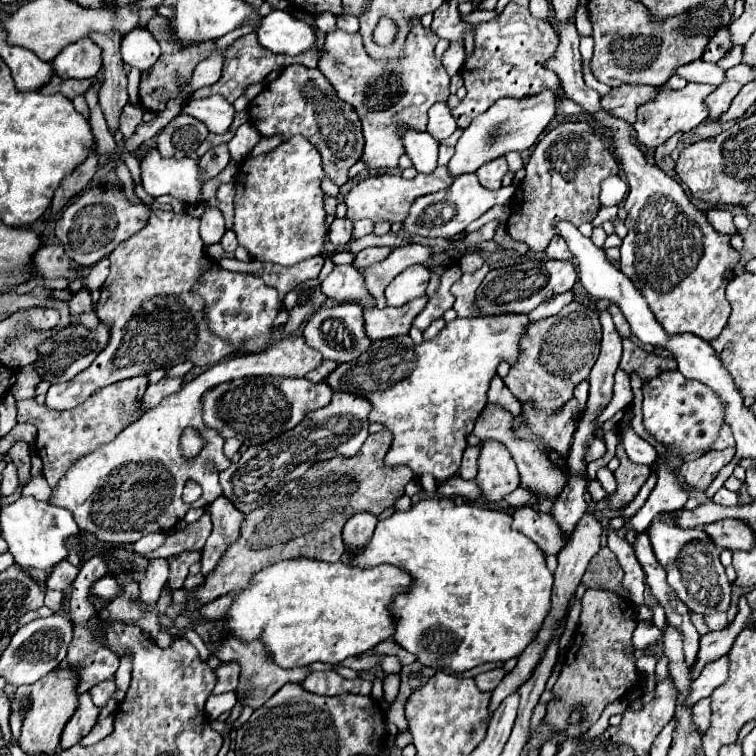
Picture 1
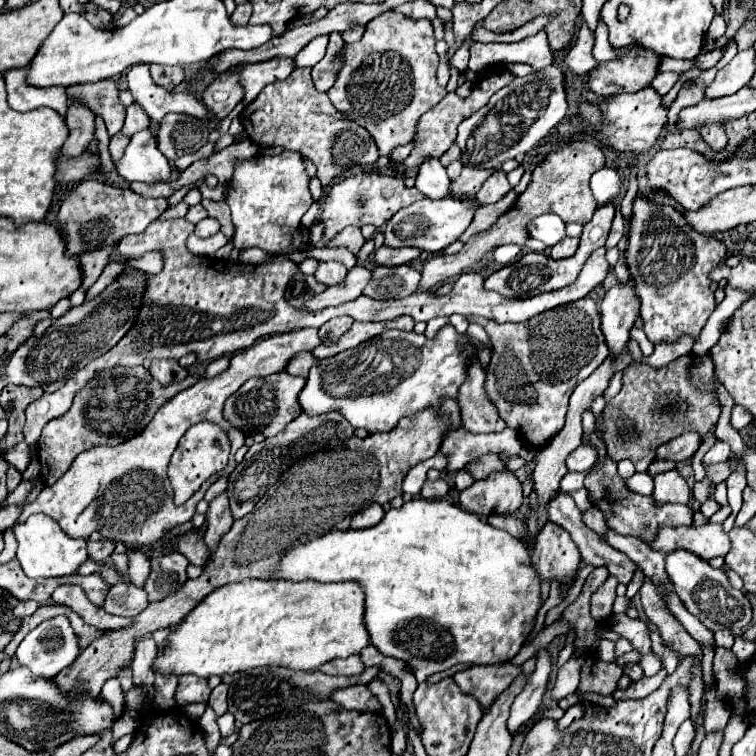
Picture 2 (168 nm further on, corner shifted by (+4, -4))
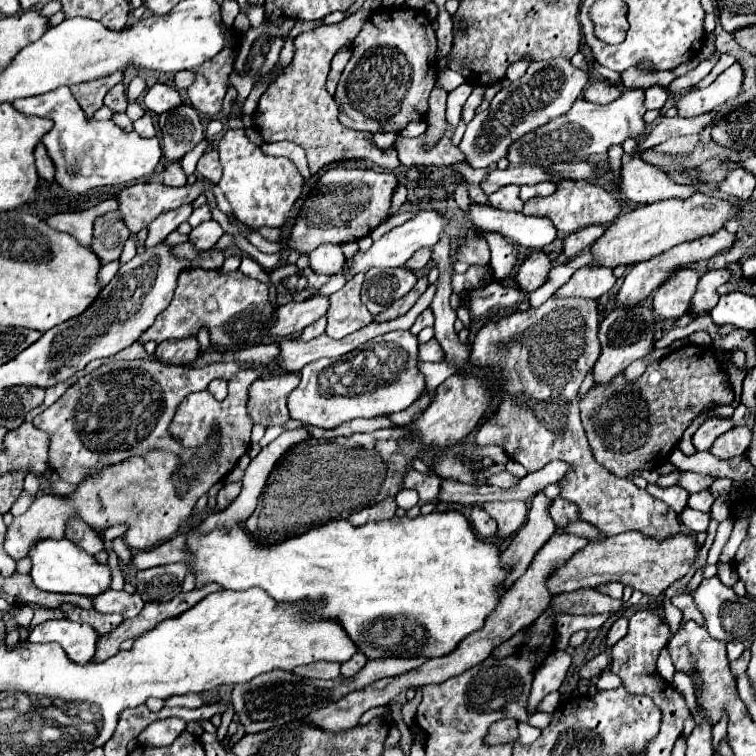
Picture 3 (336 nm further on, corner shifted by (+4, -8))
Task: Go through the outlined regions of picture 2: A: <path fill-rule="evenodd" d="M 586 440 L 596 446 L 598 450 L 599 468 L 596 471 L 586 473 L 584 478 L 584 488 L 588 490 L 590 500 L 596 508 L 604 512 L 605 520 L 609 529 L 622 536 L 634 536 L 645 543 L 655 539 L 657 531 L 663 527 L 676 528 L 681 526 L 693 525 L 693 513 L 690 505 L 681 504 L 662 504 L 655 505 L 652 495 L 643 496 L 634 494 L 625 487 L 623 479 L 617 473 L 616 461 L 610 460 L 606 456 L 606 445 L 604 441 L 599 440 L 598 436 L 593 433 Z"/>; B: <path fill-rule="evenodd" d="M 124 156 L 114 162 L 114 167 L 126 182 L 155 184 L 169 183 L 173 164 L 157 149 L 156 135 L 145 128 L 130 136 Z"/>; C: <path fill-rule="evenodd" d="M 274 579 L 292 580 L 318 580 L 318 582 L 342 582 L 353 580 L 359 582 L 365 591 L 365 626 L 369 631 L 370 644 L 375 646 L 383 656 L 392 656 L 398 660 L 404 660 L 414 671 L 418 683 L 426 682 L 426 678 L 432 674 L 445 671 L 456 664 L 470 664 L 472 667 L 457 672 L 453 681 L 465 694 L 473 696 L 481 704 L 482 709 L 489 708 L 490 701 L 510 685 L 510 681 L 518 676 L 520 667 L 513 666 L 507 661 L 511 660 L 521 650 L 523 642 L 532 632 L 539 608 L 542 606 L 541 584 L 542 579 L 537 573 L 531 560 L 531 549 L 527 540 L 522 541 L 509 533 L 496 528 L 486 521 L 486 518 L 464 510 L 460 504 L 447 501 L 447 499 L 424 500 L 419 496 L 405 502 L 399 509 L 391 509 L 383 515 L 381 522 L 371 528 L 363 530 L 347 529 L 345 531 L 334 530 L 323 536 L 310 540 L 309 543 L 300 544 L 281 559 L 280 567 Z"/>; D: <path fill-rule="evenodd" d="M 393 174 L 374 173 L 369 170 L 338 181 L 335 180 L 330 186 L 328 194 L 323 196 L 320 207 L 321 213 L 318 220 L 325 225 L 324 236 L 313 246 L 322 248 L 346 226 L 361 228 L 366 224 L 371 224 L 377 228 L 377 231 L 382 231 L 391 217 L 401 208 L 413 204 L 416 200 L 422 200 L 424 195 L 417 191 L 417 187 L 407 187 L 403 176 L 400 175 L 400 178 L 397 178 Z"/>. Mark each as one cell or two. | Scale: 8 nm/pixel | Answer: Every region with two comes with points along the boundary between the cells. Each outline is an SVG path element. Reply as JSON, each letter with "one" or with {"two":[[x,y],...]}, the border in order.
{"A":"one","B":"one","C":{"two":[[506,662],[489,665],[472,667]]},"D":"one"}

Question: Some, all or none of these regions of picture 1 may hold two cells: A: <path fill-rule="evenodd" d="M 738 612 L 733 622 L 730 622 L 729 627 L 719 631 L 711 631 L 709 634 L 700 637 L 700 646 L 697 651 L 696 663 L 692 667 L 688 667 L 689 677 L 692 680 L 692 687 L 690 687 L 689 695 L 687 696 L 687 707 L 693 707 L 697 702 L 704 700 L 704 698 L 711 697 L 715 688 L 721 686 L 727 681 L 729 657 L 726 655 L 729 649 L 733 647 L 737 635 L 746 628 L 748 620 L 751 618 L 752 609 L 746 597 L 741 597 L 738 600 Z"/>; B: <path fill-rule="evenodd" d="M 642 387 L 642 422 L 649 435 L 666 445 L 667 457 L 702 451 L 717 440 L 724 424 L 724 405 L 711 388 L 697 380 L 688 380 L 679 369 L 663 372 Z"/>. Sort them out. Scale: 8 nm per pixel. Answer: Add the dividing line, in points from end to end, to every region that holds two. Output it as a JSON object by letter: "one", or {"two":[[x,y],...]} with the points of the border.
{"A":{"two":[[725,655],[709,661],[692,680]]},"B":"one"}

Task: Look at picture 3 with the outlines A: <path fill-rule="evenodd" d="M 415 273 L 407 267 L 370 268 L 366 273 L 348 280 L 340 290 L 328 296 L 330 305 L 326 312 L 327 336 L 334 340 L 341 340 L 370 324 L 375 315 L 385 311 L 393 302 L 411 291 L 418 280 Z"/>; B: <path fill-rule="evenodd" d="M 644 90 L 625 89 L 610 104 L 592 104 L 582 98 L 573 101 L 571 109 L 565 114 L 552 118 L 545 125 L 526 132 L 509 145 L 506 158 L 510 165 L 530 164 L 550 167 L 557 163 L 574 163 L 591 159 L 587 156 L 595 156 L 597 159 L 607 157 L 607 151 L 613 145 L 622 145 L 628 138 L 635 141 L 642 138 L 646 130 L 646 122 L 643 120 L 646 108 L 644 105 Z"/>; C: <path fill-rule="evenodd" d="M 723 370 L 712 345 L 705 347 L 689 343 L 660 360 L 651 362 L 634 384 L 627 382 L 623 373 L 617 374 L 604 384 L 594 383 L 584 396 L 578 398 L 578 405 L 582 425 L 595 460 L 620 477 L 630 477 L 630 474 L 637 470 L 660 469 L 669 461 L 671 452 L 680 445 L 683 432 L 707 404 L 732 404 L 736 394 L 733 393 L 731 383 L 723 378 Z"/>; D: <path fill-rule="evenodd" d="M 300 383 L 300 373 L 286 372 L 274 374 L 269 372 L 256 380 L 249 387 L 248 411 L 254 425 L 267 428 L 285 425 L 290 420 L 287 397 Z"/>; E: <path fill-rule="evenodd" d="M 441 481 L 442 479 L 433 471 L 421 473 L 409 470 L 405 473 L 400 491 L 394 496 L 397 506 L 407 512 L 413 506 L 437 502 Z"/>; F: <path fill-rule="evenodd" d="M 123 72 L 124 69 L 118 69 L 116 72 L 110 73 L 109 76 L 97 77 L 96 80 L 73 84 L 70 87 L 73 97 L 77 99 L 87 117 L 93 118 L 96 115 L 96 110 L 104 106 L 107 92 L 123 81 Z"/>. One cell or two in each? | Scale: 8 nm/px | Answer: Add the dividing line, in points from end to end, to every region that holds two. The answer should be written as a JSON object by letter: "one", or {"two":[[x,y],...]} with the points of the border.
{"A":{"two":[[363,274],[360,299],[373,317]]},"B":"one","C":"one","D":"one","E":{"two":[[400,489],[411,488],[415,490],[420,504]]},"F":"one"}

